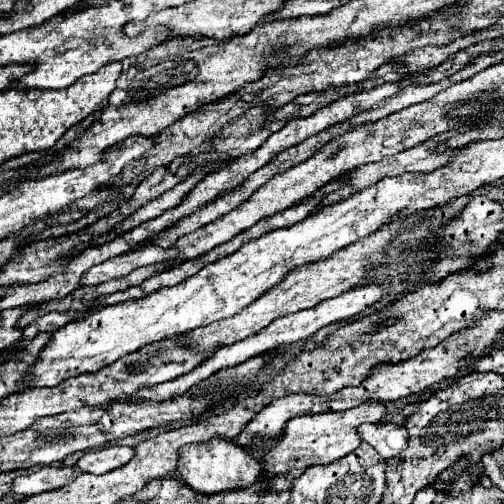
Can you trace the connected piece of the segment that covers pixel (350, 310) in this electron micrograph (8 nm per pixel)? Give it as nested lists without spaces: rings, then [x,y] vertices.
[[[365,285],[365,287],[357,287],[357,289],[353,289],[353,291],[347,291],[345,295],[339,295],[337,299],[321,301],[321,303],[317,303],[317,307],[309,307],[307,311],[297,311],[297,313],[293,313],[293,315],[279,317],[279,319],[275,319],[273,323],[269,323],[265,329],[257,331],[255,335],[251,335],[251,337],[247,337],[247,339],[243,339],[243,341],[237,341],[237,343],[233,343],[233,345],[229,345],[229,347],[217,349],[205,363],[201,363],[201,367],[197,367],[197,371],[189,371],[189,375],[181,375],[181,379],[171,379],[169,383],[161,383],[161,387],[149,387],[149,391],[137,391],[137,395],[133,395],[133,399],[169,399],[169,395],[181,395],[181,393],[189,391],[189,387],[193,387],[193,385],[199,383],[201,379],[207,379],[209,375],[213,375],[213,373],[217,373],[217,371],[221,371],[221,369],[241,365],[241,363],[245,363],[247,359],[257,357],[257,355],[263,355],[263,353],[271,351],[273,347],[281,345],[281,343],[305,341],[305,339],[309,339],[315,331],[319,331],[319,329],[325,327],[325,325],[331,325],[331,323],[349,319],[349,317],[353,317],[353,315],[359,315],[365,307],[373,305],[381,295],[383,295],[383,287],[379,287],[379,285]]]

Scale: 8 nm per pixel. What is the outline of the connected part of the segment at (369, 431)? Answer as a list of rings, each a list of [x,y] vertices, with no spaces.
[[[365,423],[359,427],[359,435],[385,459],[401,455],[407,447],[407,429],[397,423]]]

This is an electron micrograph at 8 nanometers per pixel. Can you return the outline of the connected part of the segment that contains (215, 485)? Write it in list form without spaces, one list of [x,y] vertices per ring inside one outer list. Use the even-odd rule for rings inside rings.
[[[215,435],[215,439],[209,439],[207,443],[199,443],[199,445],[191,443],[181,447],[177,471],[191,489],[199,493],[219,493],[225,489],[251,487],[261,477],[261,463],[231,439]]]

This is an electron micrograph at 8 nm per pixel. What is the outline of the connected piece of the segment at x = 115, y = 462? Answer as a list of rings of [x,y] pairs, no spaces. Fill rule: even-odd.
[[[109,445],[93,451],[85,451],[83,457],[77,461],[77,467],[85,473],[107,473],[113,471],[125,463],[129,463],[133,457],[133,447],[121,447],[121,445]]]

